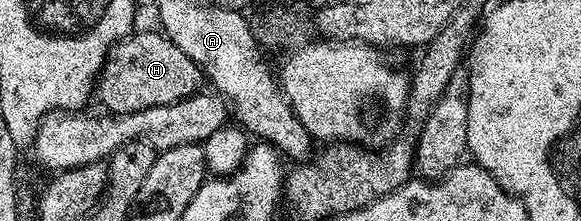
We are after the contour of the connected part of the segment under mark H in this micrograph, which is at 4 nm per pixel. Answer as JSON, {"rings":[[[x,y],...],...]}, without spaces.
{"rings":[[[156,29],[134,32],[122,38],[109,51],[105,66],[101,69],[95,87],[96,101],[105,105],[106,111],[130,114],[143,108],[155,108],[178,102],[202,89],[203,75],[199,66],[177,48],[172,40]]]}

